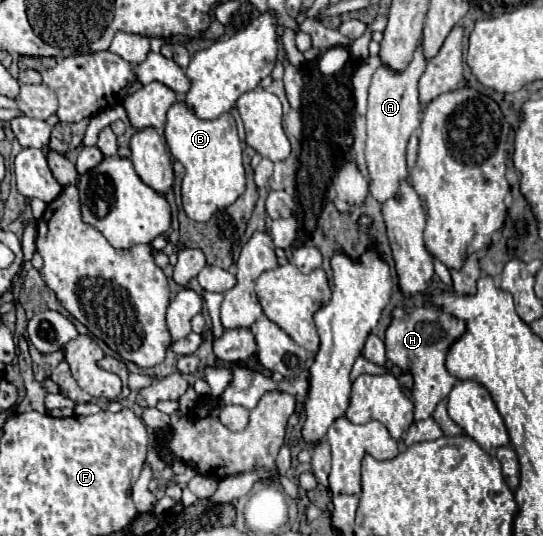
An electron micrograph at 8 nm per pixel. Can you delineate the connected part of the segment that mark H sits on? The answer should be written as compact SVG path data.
M396 307L392 311L392 321L386 327L386 357L400 367L400 371L412 375L412 401L416 405L414 409L414 421L428 419L434 411L434 407L444 399L454 383L458 381L452 377L444 363L448 355L448 347L466 331L464 321L454 319L452 315L434 309L434 307Z

